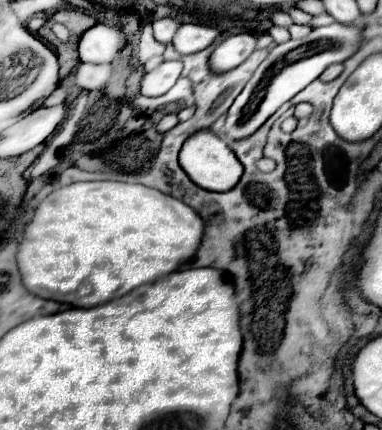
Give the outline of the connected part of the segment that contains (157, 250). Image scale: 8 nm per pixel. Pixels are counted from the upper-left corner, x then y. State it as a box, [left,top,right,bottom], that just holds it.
[16,182,204,308]

